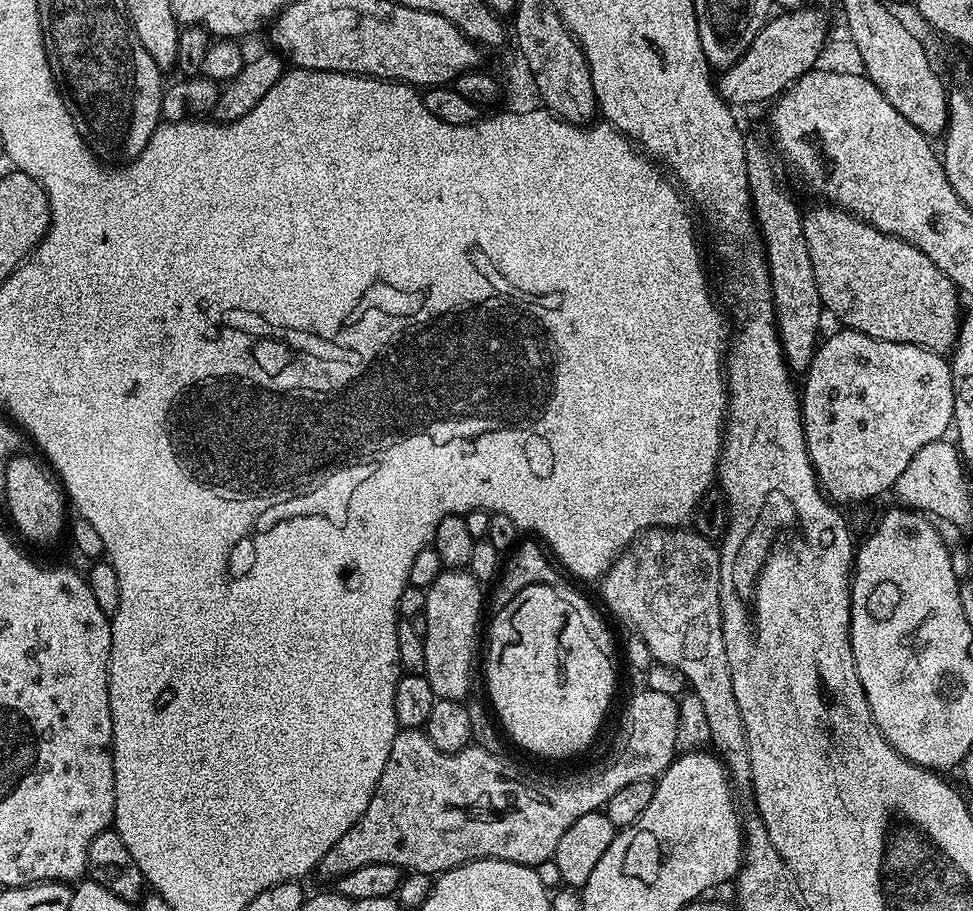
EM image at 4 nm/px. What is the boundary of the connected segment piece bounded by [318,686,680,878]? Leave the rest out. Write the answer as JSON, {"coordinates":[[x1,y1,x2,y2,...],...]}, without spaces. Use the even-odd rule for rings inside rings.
{"coordinates":[[647,686,641,687,641,692,634,693,632,701,628,704,628,725,624,728,624,741,621,742,620,753,613,758,612,765,609,768,602,769,589,784,572,784,569,788,535,788,528,780,511,780,510,777,503,776,500,773,501,757,492,756,486,750,477,746,469,746,457,752,440,752,429,742,427,731,415,728,397,731,394,746,390,746,390,758,386,758,386,770,382,770,382,778,378,778,378,786,370,798,370,806,366,806,362,818,358,818,358,822,354,822,354,826,350,826,350,830,346,830,346,834,342,834,342,838,338,838,338,842,334,842,334,846,330,846,330,850,326,850,326,854,320,860,319,875,339,878,350,870,358,870,358,866,366,866,374,862,386,862,408,872,426,872,429,874,448,872,451,868,457,868,460,864,470,863,471,860,505,860,515,864,539,866,542,862,555,857,556,847,558,841,562,839,562,834,566,834,566,830,570,830,570,826,574,826,574,822,578,822,578,818,582,818,582,814,590,814,603,809,610,802,610,798,614,798,614,794,618,794,618,790,630,786,630,782,652,780,659,777,661,772,665,772,670,767,677,755,676,731,678,730,679,713,680,706,677,697,670,694,658,694]]}

